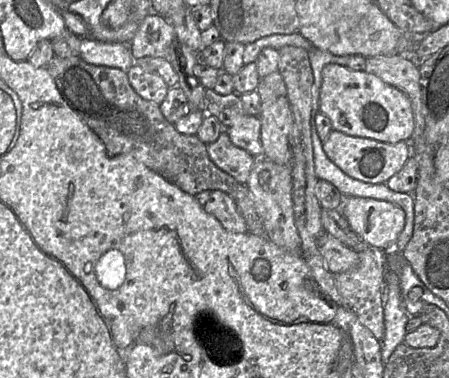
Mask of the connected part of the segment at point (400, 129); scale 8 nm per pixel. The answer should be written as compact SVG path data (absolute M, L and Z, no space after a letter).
M338 64L325 65L322 69L321 77L319 111L329 118L335 131L385 143L396 143L401 140L407 140L411 136L414 129L412 109L408 98L397 88L364 70L353 71L346 66Z

